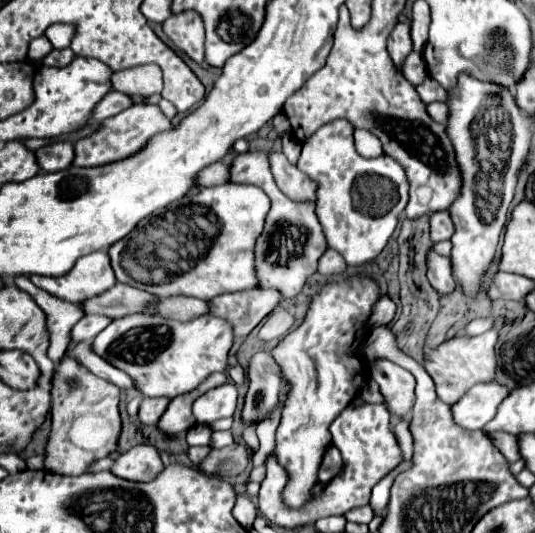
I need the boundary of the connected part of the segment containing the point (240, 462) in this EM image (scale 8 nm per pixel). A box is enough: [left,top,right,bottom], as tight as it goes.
[199,445,253,477]

